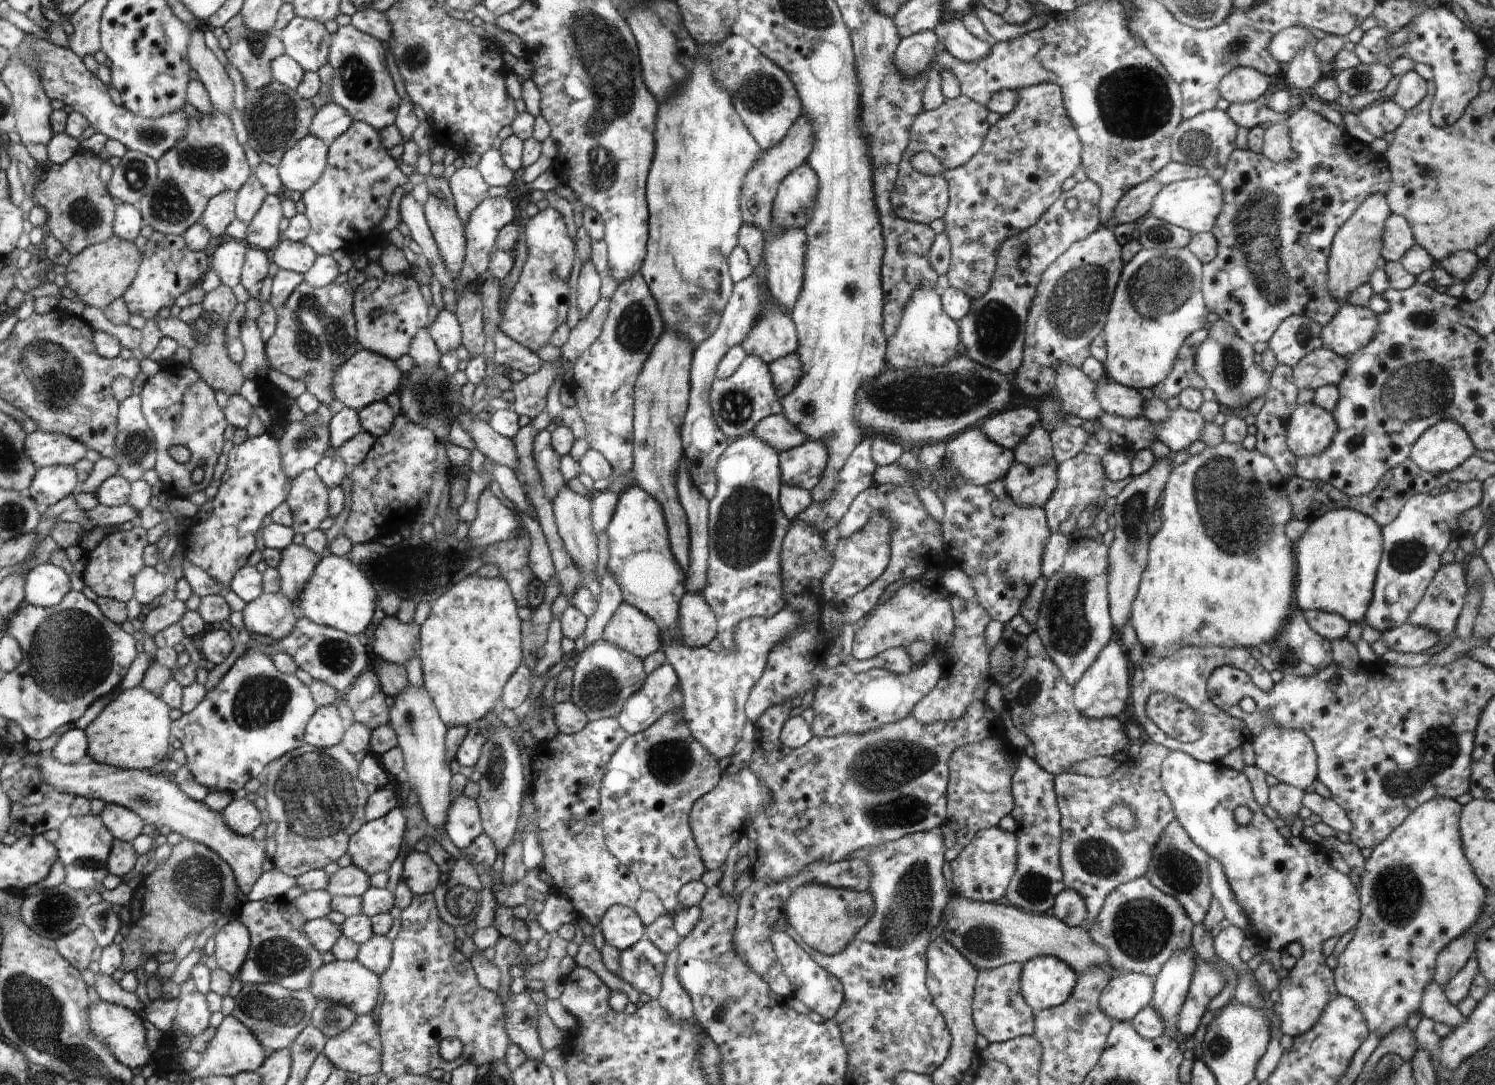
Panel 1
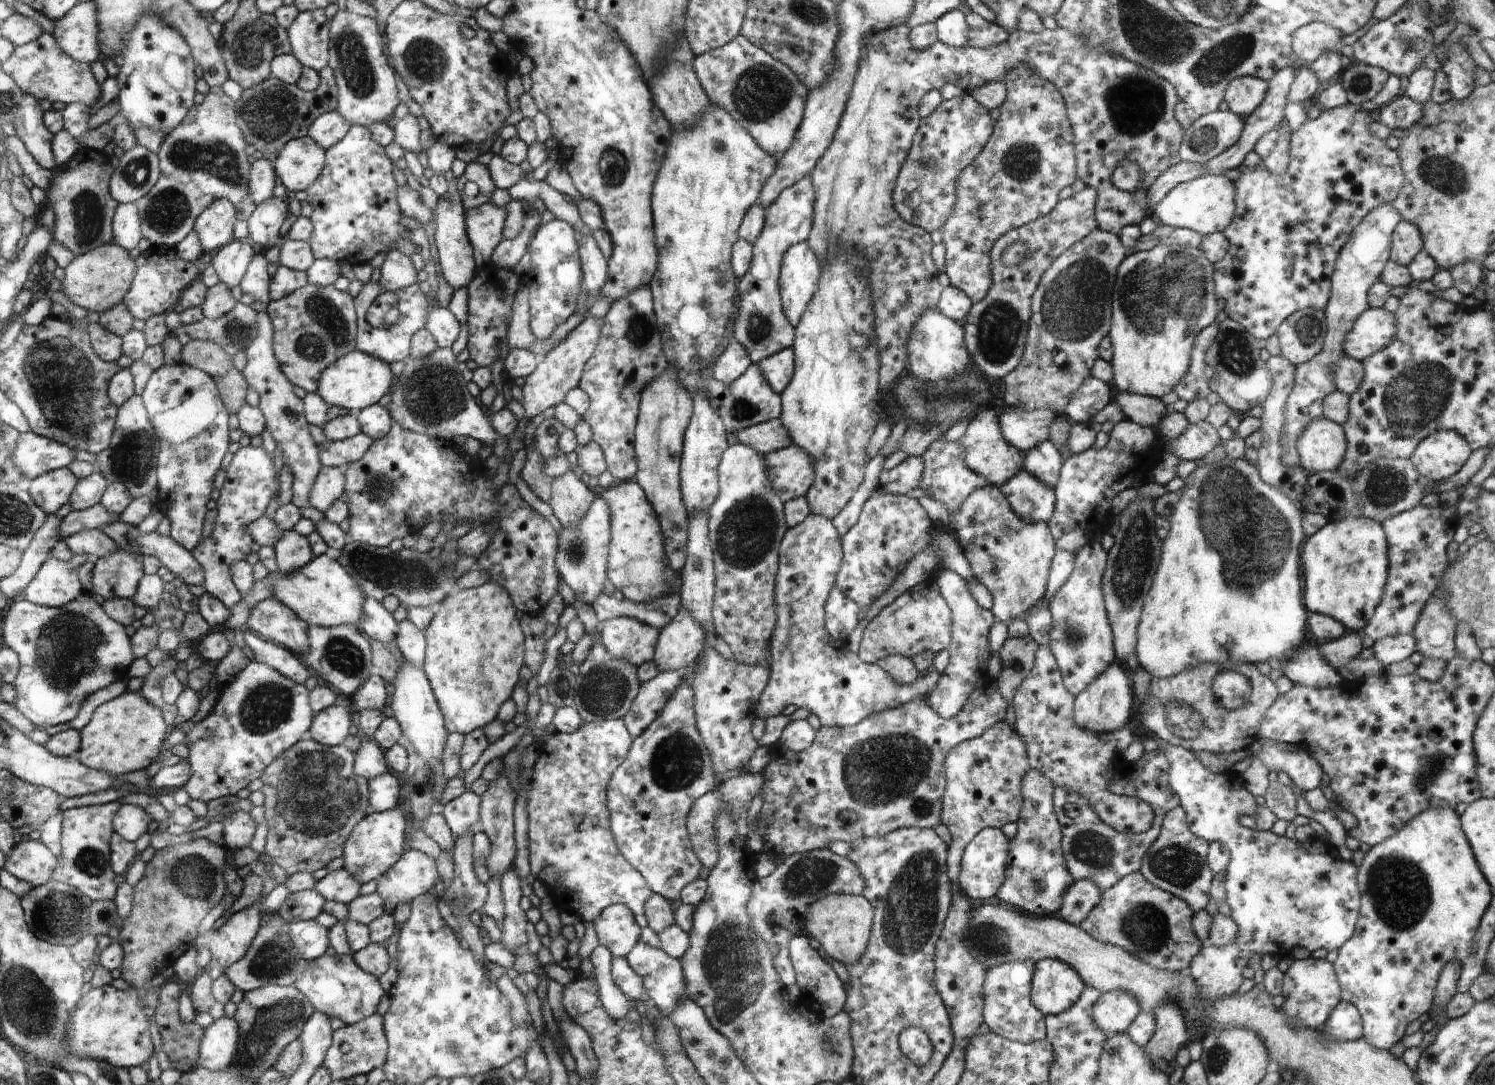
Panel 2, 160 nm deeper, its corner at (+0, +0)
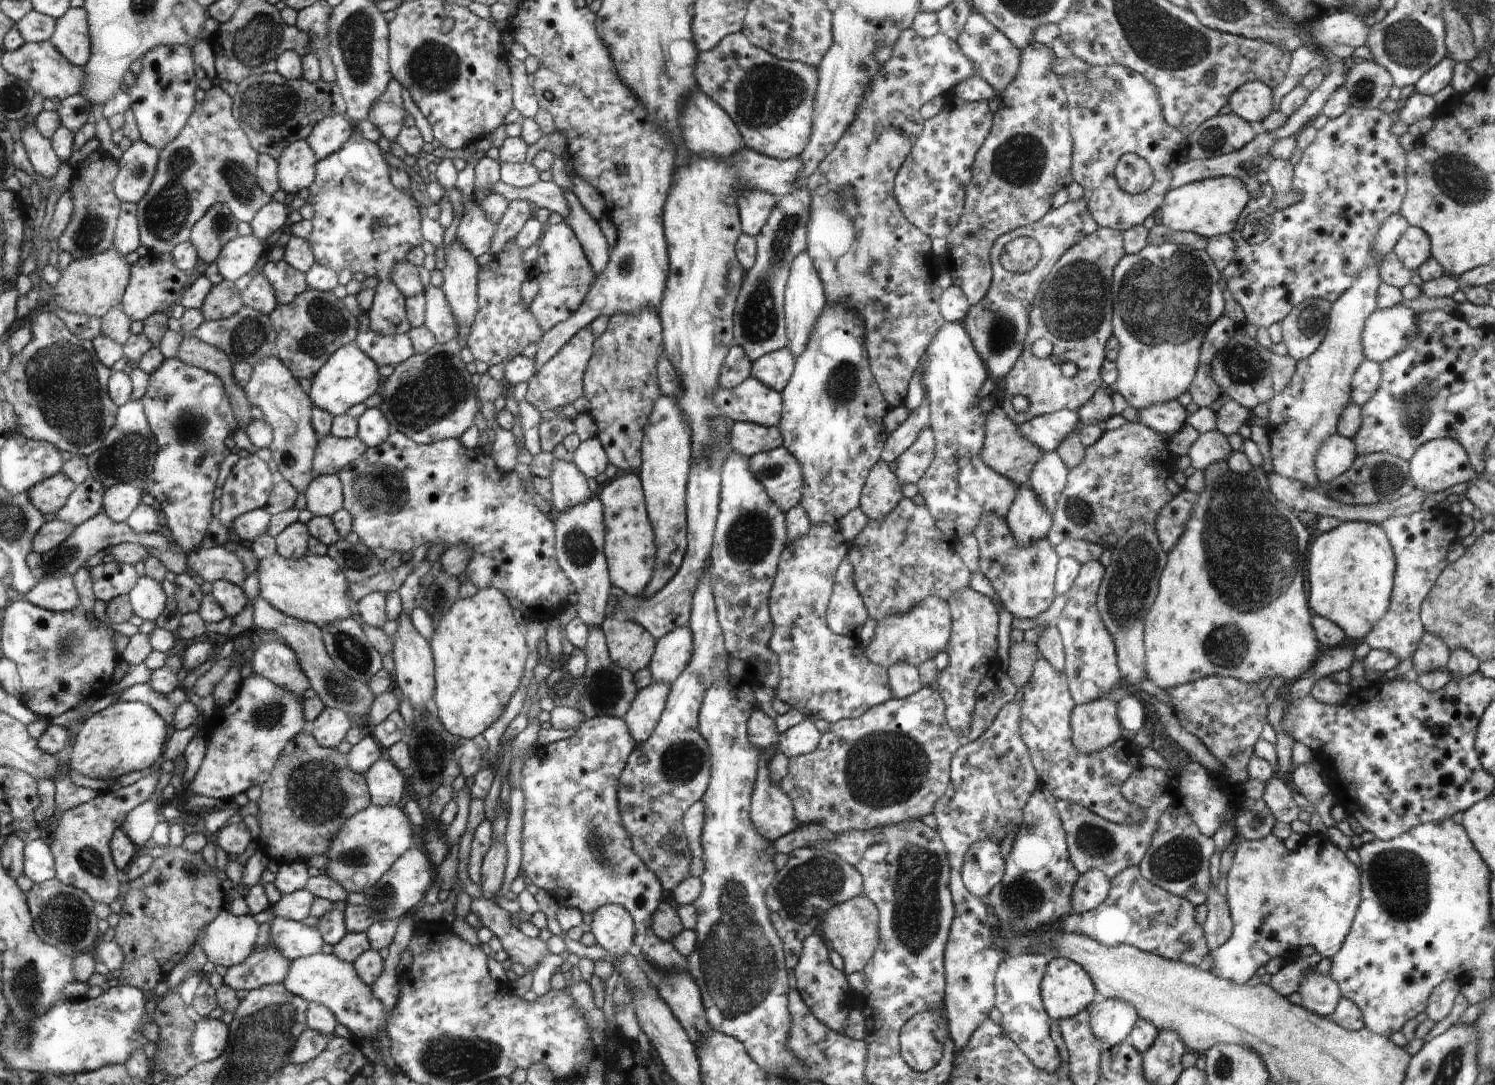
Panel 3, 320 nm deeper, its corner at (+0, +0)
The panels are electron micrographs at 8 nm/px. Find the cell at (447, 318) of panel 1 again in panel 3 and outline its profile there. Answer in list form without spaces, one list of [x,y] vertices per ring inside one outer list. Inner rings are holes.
[[[429,285],[424,290],[424,296],[427,297],[425,326],[432,332],[436,343],[446,344],[457,340],[458,324],[442,288]]]

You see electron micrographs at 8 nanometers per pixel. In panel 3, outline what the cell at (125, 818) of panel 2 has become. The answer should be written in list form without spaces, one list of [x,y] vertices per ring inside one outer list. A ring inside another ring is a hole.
[[[152,796],[148,802],[140,804],[128,812],[121,830],[128,836],[128,839],[140,850],[150,840],[150,834],[155,831],[158,823],[158,812],[156,812],[156,798]]]

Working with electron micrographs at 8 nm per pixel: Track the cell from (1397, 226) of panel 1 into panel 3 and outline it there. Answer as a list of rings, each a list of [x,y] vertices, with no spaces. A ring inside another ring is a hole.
[[[1408,226],[1404,234],[1398,238],[1393,252],[1405,268],[1415,272],[1431,258],[1431,244],[1426,232],[1417,227]]]

